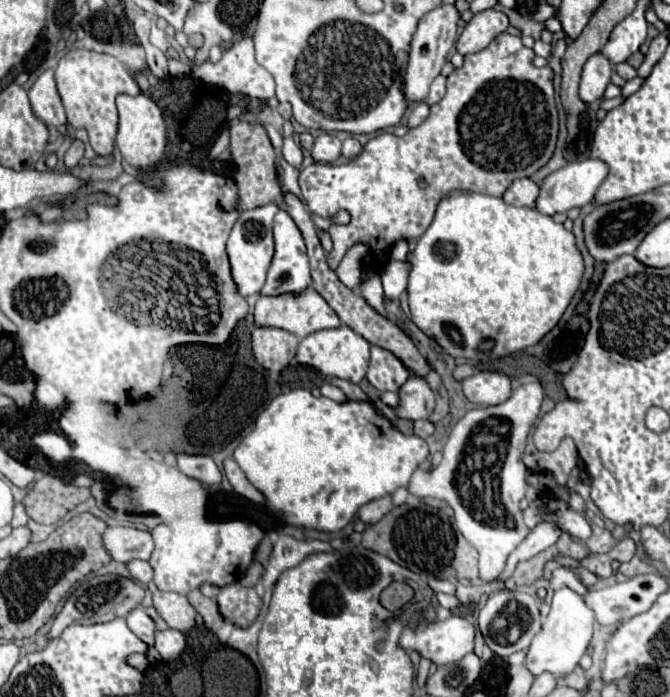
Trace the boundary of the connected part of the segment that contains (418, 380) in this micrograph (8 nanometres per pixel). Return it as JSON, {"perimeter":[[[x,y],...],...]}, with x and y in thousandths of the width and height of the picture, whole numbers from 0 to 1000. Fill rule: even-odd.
{"perimeter":[[[613,535],[610,544],[604,547],[604,552],[599,552],[599,558],[596,558],[593,584],[581,584],[569,572],[557,575],[557,581],[560,581],[563,593],[578,598],[581,604],[590,604],[590,601],[622,604],[622,601],[640,601],[640,595],[646,593],[646,584],[649,584],[649,567],[631,541],[622,541],[619,535]]]}

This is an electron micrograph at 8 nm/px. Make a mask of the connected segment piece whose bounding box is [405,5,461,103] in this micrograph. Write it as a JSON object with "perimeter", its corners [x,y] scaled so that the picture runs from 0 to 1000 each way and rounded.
{"perimeter":[[[658,7],[646,16],[640,16],[628,30],[613,59],[610,73],[610,93],[604,105],[604,139],[607,145],[631,145],[637,139],[643,116],[658,105],[658,96],[667,88],[667,76],[682,59],[682,30],[688,27],[688,19],[679,7]]]}

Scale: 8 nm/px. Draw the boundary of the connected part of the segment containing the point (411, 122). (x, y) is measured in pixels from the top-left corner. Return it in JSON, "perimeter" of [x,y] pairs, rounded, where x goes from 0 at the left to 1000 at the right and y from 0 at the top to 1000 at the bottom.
{"perimeter":[[[633,146],[625,148],[612,161],[607,171],[607,181],[610,184],[624,182],[640,166],[640,162],[642,162],[640,152]]]}

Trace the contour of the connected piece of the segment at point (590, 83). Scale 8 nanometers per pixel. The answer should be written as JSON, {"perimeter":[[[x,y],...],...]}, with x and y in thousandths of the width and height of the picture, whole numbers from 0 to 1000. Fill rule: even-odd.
{"perimeter":[[[888,76],[876,85],[867,105],[867,122],[864,122],[864,139],[873,148],[888,148],[900,139],[903,125],[912,116],[912,90],[903,79]]]}

